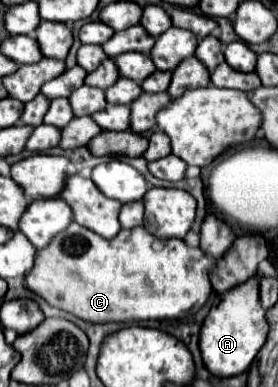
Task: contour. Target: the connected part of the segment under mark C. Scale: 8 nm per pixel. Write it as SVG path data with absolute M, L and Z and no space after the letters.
M70 223L44 249L36 253L34 267L26 275L26 287L40 295L50 307L68 311L88 323L126 323L146 319L178 319L196 313L210 297L210 267L214 261L198 247L188 247L182 239L158 239L144 227L122 229L114 239L104 239L78 223Z

